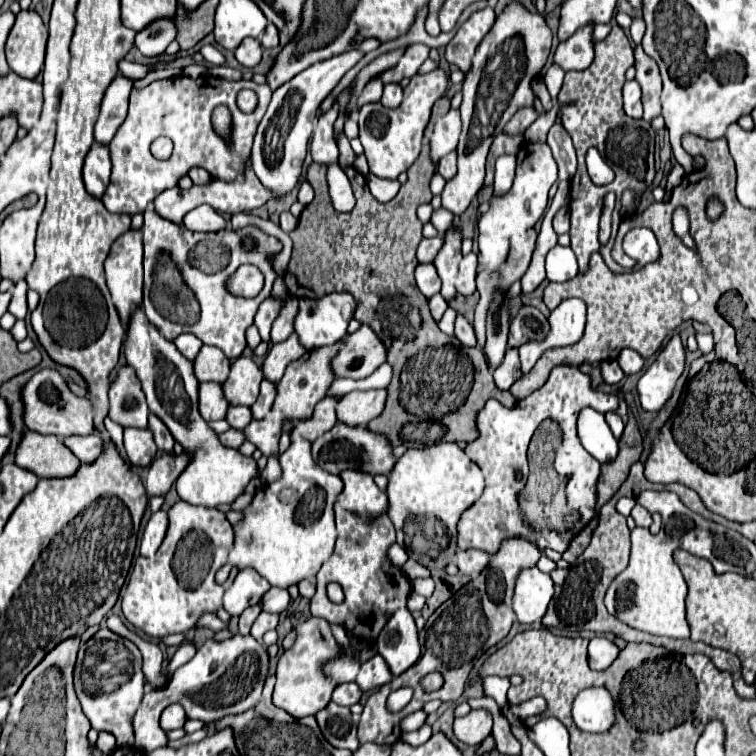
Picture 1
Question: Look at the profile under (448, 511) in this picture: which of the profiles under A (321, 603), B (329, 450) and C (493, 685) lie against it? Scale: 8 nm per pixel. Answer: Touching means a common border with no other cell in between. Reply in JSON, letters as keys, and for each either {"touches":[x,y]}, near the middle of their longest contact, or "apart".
{"A":{"touches":[393,526]},"B":{"touches":[392,467]},"C":"apart"}

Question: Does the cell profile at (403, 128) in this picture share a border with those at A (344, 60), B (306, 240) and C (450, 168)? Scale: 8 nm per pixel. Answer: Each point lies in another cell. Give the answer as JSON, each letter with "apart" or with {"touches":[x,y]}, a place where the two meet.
{"A":"apart","B":{"touches":[425,132]},"C":"apart"}

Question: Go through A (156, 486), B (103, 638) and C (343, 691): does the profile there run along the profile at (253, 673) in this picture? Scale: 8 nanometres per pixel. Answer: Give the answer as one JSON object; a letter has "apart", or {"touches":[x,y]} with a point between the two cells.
{"A":"apart","B":{"touches":[135,716]},"C":"apart"}

